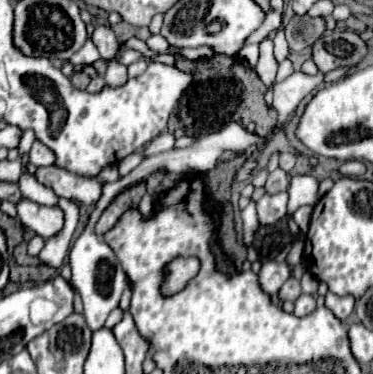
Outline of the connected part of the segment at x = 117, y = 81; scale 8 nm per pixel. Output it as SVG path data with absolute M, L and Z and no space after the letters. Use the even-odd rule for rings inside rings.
M111 61L107 63L107 73L105 73L105 83L111 85L111 87L119 87L127 81L127 67L117 63L117 61Z

